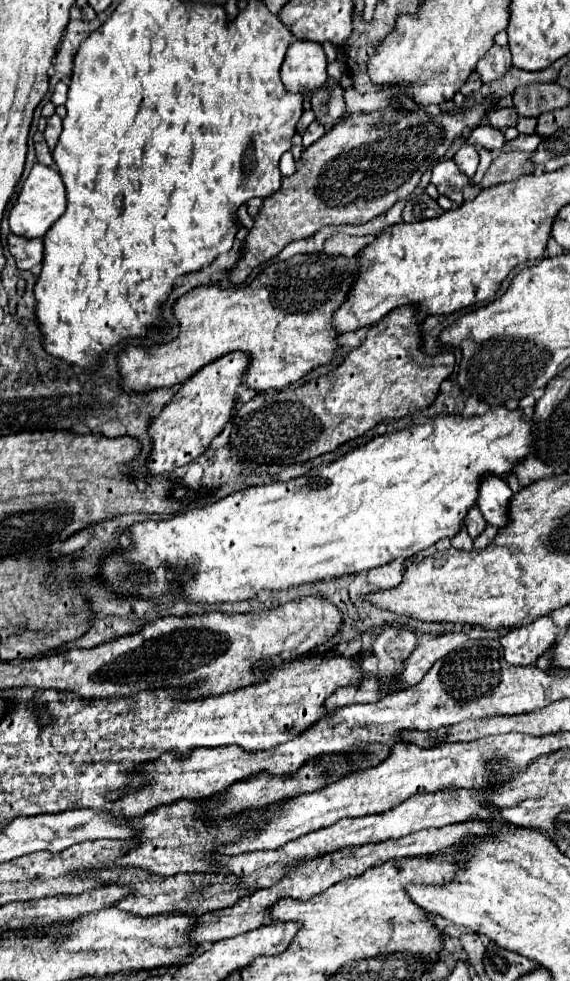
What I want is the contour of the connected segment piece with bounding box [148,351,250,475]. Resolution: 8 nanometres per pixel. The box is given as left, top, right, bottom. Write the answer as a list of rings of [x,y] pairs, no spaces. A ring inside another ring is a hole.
[[[234,351],[212,361],[210,365],[202,367],[194,377],[190,377],[178,389],[172,401],[162,409],[162,413],[152,419],[150,437],[154,441],[154,449],[148,457],[148,469],[152,471],[152,475],[170,473],[176,467],[188,465],[210,447],[210,441],[224,429],[224,425],[232,417],[236,391],[242,385],[248,363],[250,357],[244,351]]]

